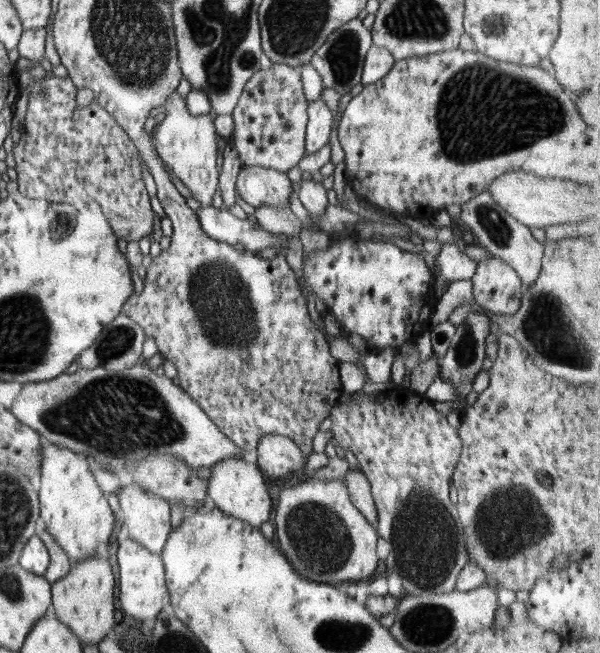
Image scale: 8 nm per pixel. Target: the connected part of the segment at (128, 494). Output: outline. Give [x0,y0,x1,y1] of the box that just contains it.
[118,483,173,555]

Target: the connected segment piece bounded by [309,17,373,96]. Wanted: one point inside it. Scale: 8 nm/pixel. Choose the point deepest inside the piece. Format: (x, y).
(339, 61)

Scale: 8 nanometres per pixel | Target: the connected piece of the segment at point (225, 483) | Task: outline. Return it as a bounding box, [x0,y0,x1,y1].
[208,458,272,528]

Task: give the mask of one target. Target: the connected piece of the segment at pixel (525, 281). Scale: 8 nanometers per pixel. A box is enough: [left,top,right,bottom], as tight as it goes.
[460,190,544,288]

